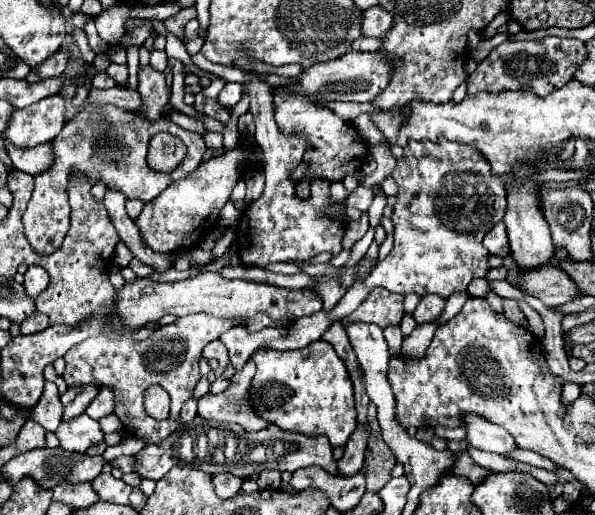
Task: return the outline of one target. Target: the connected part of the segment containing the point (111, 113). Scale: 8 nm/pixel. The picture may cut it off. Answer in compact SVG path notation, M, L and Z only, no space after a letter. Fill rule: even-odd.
M83 106L63 126L59 136L51 144L55 150L55 162L47 172L35 176L35 190L23 214L25 236L31 242L33 250L37 250L39 254L51 254L53 250L57 250L69 230L69 204L65 194L69 174L83 174L91 184L101 180L107 186L117 186L119 190L123 190L127 198L149 202L157 198L171 182L181 180L189 172L193 172L203 162L203 154L207 152L207 146L199 134L183 130L171 120L153 122L153 126L149 126L149 122L137 122L137 118L133 118L133 112L117 110L117 106ZM159 132L181 136L183 144L187 146L183 162L171 172L159 172L149 168L147 164L149 140Z

